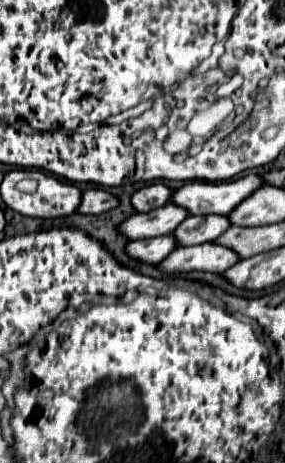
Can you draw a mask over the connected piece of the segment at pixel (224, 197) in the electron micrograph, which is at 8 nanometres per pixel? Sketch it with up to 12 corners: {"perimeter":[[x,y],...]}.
{"perimeter":[[248,174],[228,182],[190,182],[172,202],[190,214],[230,214],[262,186]]}

